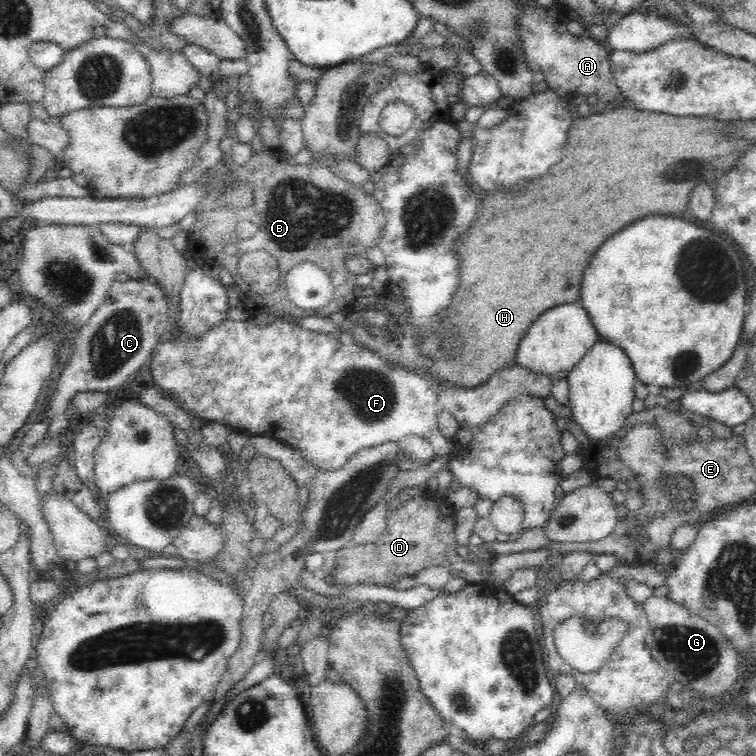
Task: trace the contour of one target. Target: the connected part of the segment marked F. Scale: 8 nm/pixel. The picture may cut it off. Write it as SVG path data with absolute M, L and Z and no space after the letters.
M276 318L272 324L262 327L256 326L252 319L226 319L223 323L220 324L220 328L216 328L208 336L204 336L200 340L200 344L186 344L185 338L183 338L180 331L177 335L171 334L169 337L167 336L156 346L149 364L149 372L155 387L158 390L168 391L175 398L179 398L186 405L186 409L196 411L196 415L202 417L203 421L220 420L231 426L236 432L248 432L251 435L268 435L278 440L283 440L297 448L306 460L311 460L319 471L342 468L342 465L347 460L350 460L357 450L381 445L388 441L396 443L406 434L418 434L429 438L436 456L446 455L452 450L452 447L447 443L446 438L437 426L438 414L440 413L437 410L438 388L432 386L432 383L428 382L428 379L422 377L422 375L414 375L410 371L400 369L400 367L388 367L388 363L384 363L384 359L380 359L380 355L376 355L374 351L361 348L349 341L344 342L338 339L334 333L300 330L295 328L292 322L289 323L288 321L280 320L280 318Z

